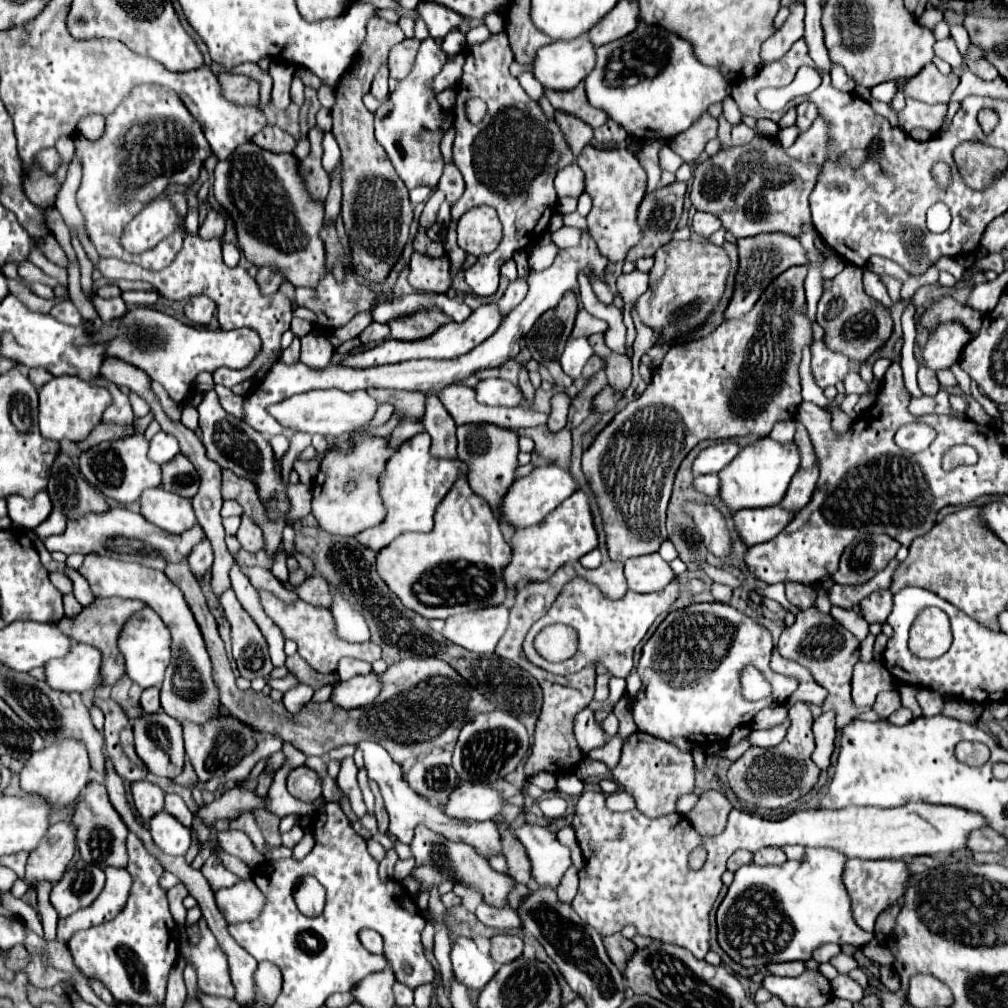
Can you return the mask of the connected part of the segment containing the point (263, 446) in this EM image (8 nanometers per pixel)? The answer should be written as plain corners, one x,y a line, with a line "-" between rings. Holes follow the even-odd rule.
216,391
204,393
202,403
198,405
200,413
200,429
202,429
202,443
206,447
206,457
214,459
222,469
230,469
242,479
248,479
256,485
260,501
266,509
266,519
268,521
282,521
284,525
292,525
288,513
290,513
290,501
286,495
286,483
282,479
282,473
276,469
276,459
270,443
266,441
264,435
254,433
254,429
246,427
246,423
230,413
226,413
218,401
-
256,437
256,443
254,443

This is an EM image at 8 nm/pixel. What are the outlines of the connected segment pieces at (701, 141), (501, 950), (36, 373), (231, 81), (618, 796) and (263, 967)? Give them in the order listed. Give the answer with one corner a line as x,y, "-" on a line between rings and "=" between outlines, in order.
706,113
702,115
702,119
698,119
698,123
694,123
694,127
670,139
670,149
678,153
686,163
692,163
700,157
704,145
716,137
716,131
718,131
718,121
=
496,935
496,937
492,937
490,955
496,963
504,965
504,963
510,963
510,961
518,959
522,955
522,949
524,949
524,941
520,937
=
36,367
36,369
30,369
30,373
28,373
28,377
30,377
30,381
36,385
36,387
42,387
44,383
48,383
50,379
52,379
52,375
46,371
46,369
42,369
42,367
=
220,73
218,81
224,87
224,95
232,103
242,103
242,105
256,105
258,95
260,95
260,83
246,77
246,75
230,75
230,73
=
616,791
612,795
606,795
606,807
610,811
628,811
628,809
634,809
636,803
634,803
634,797
626,791
=
270,961
258,963
256,985
258,985
258,999
262,999
266,1007
272,1007
276,997
280,995
280,969

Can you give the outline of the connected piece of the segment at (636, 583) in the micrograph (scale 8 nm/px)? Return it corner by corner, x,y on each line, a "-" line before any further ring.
658,553
628,559
624,563
624,575
628,579
628,589
636,593
662,591
674,579
670,565

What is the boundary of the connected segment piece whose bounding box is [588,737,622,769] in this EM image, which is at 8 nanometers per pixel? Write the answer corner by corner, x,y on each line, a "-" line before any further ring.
612,737
604,747
594,748
588,756
593,760
606,763
608,768
613,769
620,759
620,747
622,747
622,741
618,737

